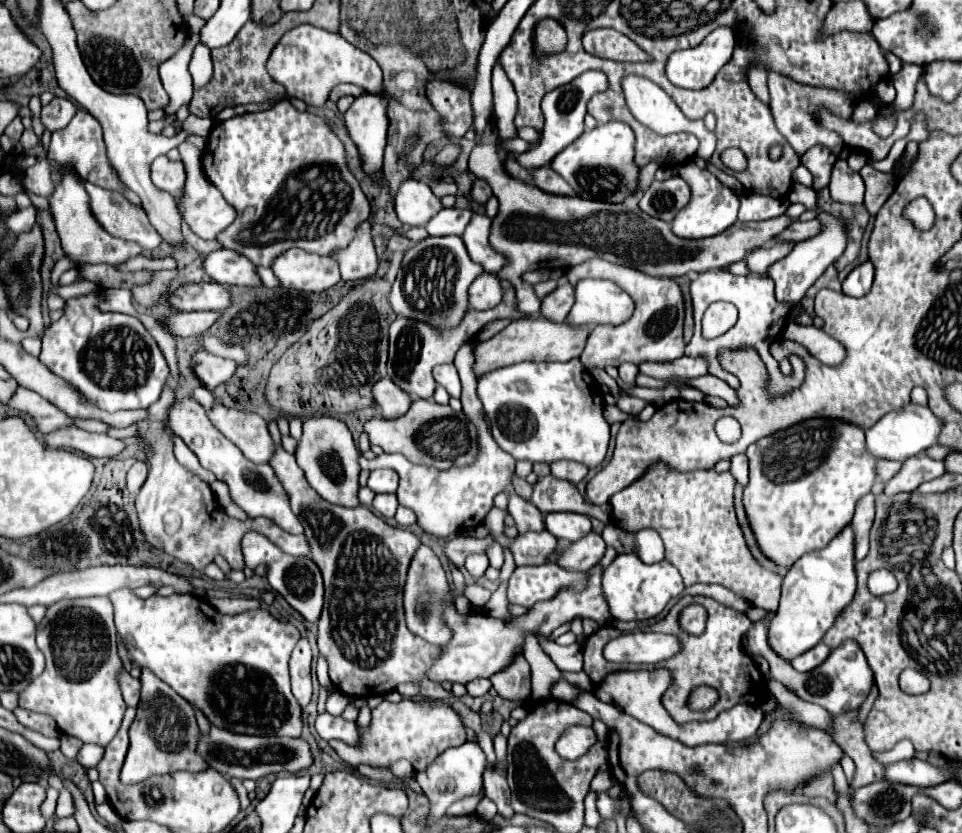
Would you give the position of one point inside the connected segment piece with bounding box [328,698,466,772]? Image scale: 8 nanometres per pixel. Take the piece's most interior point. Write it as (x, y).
(418, 730)

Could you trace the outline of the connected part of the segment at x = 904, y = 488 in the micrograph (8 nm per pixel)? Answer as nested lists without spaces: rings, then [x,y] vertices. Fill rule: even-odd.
[[[926,454],[912,456],[904,462],[902,470],[886,484],[884,494],[894,496],[900,492],[914,492],[922,482],[940,478],[946,472],[946,460],[934,460]]]

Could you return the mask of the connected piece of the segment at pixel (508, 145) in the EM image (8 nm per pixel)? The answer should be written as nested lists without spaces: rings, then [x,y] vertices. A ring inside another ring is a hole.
[[[514,138],[514,140],[504,140],[500,144],[500,150],[512,150],[512,152],[528,152],[530,144],[522,138]]]

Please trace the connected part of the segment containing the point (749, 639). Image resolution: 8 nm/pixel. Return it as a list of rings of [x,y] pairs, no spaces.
[[[766,620],[762,622],[754,622],[752,630],[746,634],[746,652],[750,656],[762,656],[768,664],[770,664],[770,676],[780,680],[784,686],[790,686],[798,698],[806,700],[806,702],[814,702],[820,704],[822,708],[826,708],[830,714],[842,714],[848,710],[858,708],[872,686],[872,670],[866,662],[864,652],[860,652],[858,642],[854,640],[844,640],[836,650],[830,652],[830,656],[812,672],[796,672],[786,660],[782,660],[770,646],[768,646],[768,632],[766,632]]]

